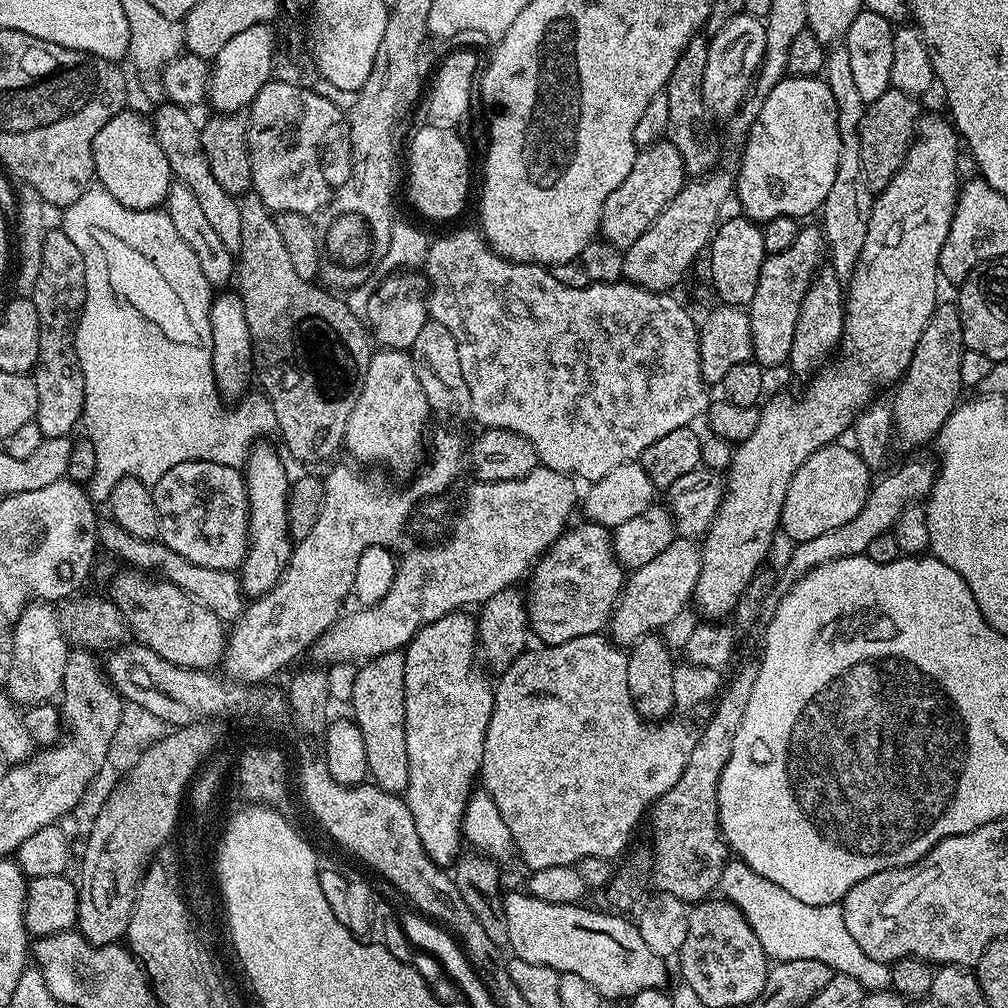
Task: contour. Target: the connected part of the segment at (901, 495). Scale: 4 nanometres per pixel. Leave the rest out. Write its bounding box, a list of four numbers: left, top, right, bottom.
[782,460,937,582]

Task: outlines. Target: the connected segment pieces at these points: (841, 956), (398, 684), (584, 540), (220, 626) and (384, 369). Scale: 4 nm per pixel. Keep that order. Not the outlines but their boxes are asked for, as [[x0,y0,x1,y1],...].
[[719,858,892,993],[350,652,408,794],[526,522,626,646],[110,570,226,669],[343,348,430,477]]

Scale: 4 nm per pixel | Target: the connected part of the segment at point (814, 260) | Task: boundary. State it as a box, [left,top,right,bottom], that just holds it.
[746,227,826,370]

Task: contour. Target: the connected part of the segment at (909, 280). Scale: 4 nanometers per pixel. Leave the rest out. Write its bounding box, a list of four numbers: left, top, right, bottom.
[694,115,962,622]

